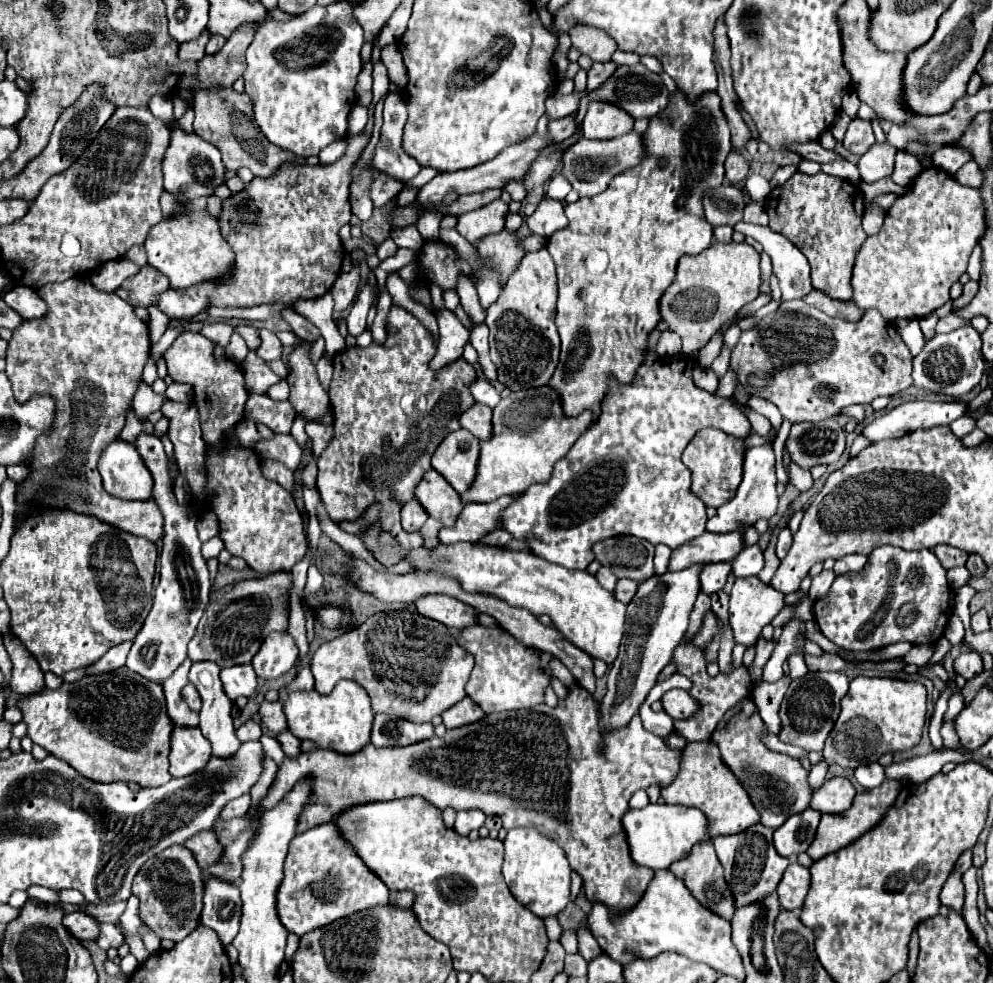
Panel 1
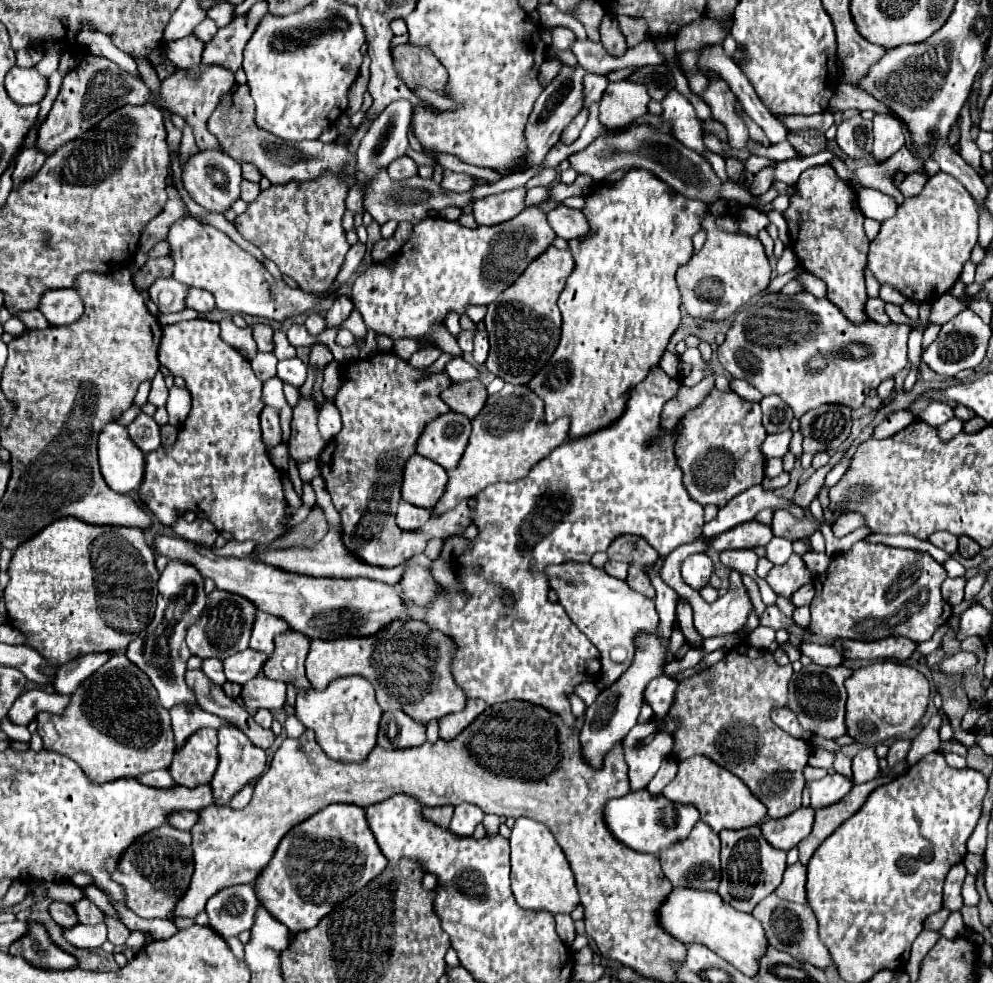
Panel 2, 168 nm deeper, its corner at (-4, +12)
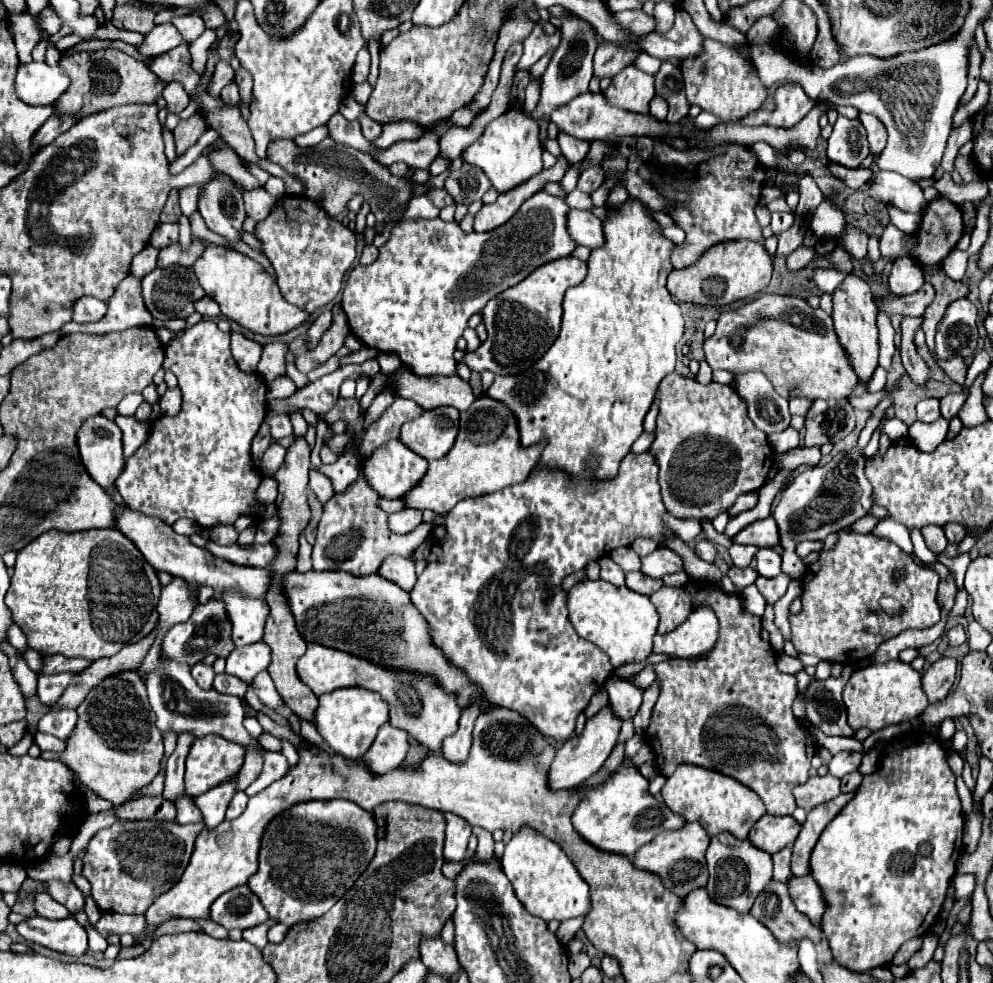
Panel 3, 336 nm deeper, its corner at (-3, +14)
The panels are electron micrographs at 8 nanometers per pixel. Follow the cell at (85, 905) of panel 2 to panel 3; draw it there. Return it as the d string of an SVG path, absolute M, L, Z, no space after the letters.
M45 881L45 893L49 893L57 903L65 905L71 913L85 907L83 893L67 881Z

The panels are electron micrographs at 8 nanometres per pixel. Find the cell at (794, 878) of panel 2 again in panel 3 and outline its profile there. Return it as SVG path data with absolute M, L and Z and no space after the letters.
M807 875L807 877L791 877L791 881L787 883L789 893L793 897L793 903L797 905L799 913L805 913L809 917L809 921L813 921L813 925L821 927L821 917L825 913L825 899L821 893L821 887L817 885L817 881Z

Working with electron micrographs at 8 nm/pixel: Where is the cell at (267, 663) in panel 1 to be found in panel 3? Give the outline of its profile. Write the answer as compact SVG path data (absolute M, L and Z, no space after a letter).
M233 589L219 591L217 599L223 601L229 613L229 623L233 623L235 647L257 643L263 639L265 619L269 615L265 601L255 597L245 597L245 593L237 593Z

